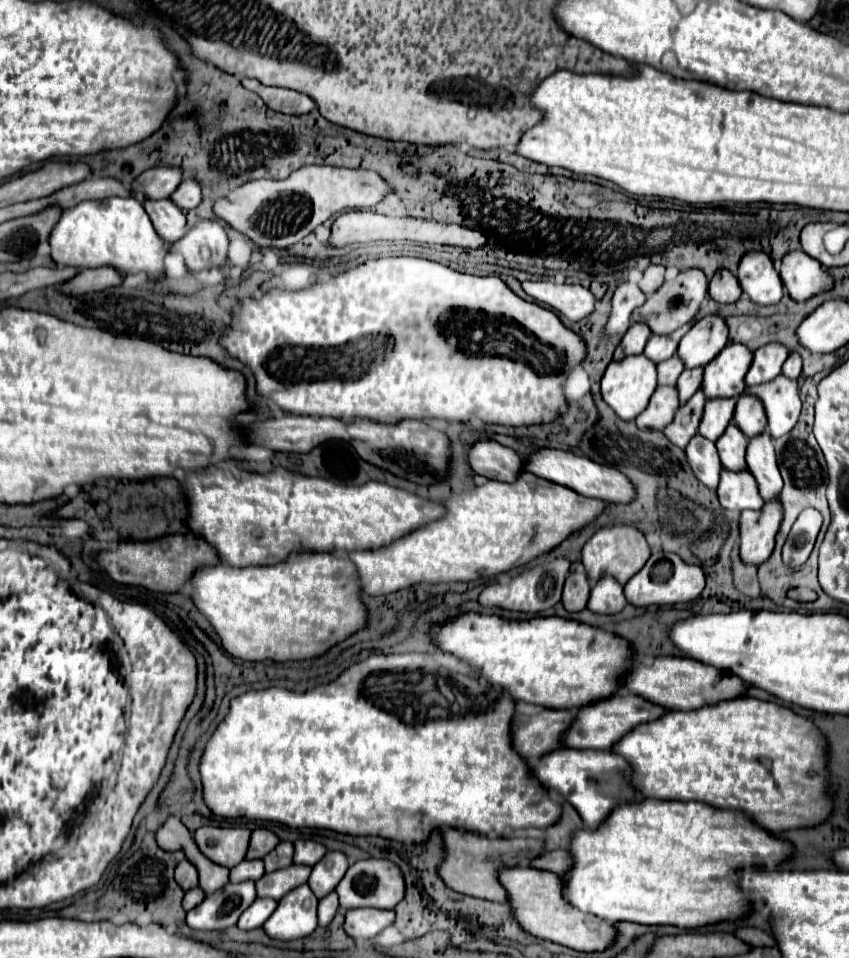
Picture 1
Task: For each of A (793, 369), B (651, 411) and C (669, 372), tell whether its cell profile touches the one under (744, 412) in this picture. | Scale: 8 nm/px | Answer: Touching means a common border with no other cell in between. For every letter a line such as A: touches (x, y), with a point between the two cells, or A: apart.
A: apart
B: apart
C: apart

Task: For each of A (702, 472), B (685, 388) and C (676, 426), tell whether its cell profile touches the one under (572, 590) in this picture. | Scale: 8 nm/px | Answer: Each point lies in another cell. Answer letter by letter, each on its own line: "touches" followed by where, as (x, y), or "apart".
A: apart
B: apart
C: apart

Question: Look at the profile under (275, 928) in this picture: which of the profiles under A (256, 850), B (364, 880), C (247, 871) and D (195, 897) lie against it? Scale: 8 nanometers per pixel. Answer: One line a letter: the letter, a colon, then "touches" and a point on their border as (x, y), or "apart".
A: apart
B: apart
C: apart
D: apart

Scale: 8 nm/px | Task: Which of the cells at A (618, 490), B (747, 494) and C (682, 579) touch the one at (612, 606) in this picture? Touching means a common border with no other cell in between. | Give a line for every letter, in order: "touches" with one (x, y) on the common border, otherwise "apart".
A: apart
B: apart
C: touches (625, 595)

